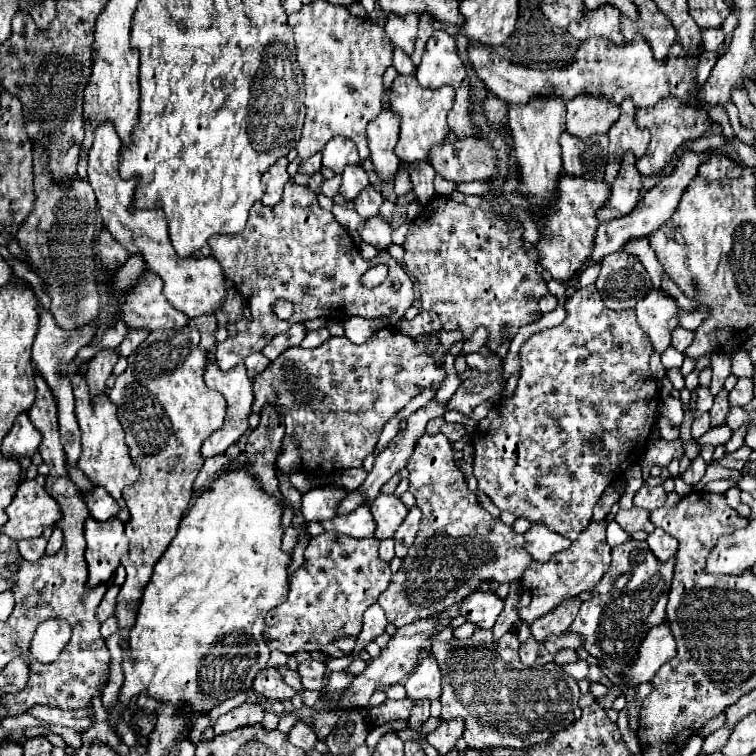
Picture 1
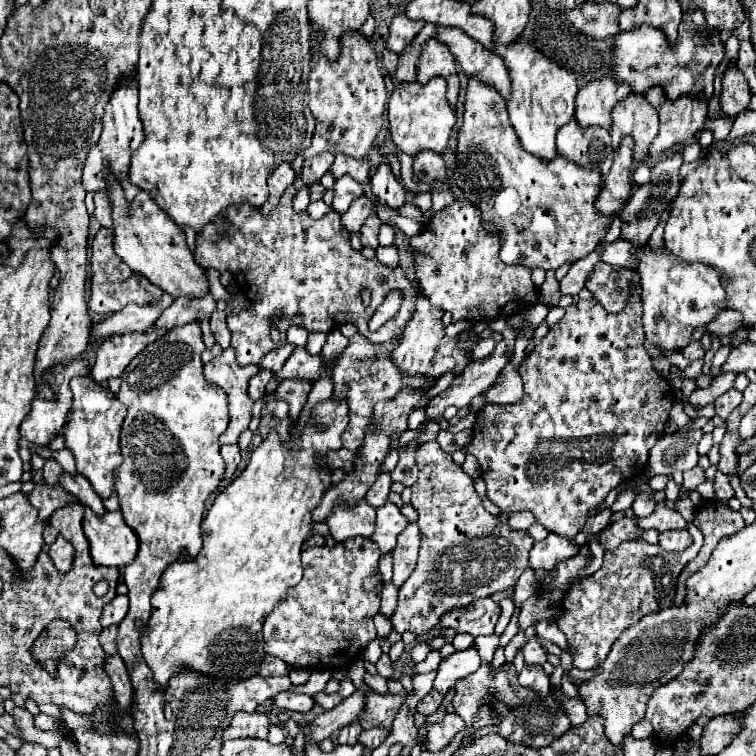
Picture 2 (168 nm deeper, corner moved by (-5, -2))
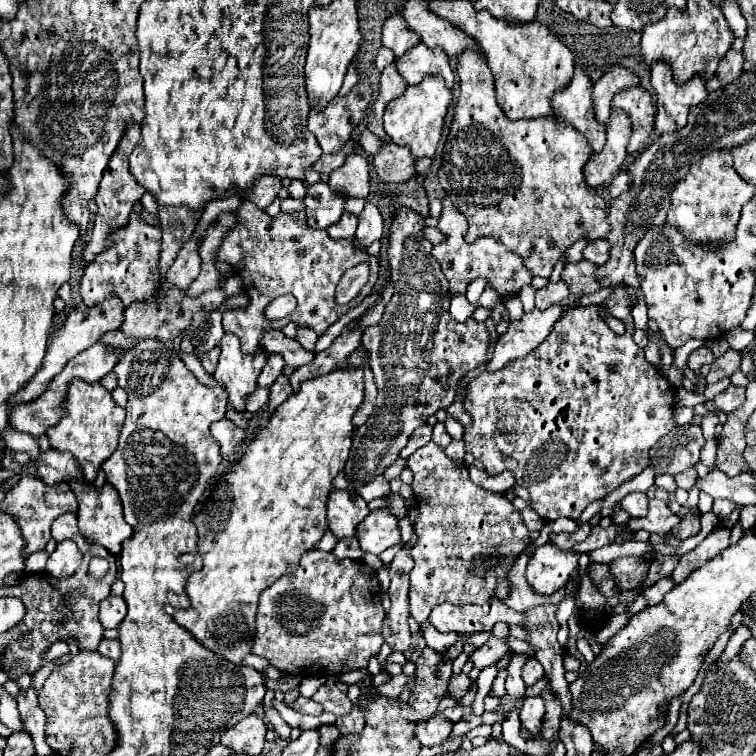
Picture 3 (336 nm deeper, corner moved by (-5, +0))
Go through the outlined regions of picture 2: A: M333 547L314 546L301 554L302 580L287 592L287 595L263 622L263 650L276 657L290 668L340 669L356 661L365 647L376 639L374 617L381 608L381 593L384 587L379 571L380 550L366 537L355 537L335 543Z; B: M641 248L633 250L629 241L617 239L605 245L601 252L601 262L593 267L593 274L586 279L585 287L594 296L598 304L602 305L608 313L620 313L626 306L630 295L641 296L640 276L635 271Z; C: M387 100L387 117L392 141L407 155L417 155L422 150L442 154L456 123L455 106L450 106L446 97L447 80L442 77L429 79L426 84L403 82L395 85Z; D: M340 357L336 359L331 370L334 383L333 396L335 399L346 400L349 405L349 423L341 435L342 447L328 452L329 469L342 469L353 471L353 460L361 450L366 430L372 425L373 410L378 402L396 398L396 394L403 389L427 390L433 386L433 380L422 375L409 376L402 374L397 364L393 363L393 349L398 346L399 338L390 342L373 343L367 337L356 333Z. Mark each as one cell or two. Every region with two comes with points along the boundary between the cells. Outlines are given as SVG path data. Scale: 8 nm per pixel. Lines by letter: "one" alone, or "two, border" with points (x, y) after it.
A: one
B: two, border (601, 262), (631, 267), (634, 270)
C: one
D: one

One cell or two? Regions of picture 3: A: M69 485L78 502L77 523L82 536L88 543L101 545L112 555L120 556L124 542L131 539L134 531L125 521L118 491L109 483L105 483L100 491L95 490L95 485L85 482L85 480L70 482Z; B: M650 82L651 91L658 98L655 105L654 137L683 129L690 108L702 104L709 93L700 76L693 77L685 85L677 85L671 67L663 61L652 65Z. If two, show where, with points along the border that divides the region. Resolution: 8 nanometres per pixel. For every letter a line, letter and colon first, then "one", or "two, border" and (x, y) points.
A: one
B: one

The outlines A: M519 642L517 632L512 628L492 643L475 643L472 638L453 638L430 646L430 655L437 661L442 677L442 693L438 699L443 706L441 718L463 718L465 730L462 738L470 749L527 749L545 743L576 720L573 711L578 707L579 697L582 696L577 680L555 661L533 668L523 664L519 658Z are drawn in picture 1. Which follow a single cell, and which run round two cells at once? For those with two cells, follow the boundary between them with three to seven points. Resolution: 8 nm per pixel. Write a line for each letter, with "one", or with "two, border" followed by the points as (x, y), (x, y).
A: one

